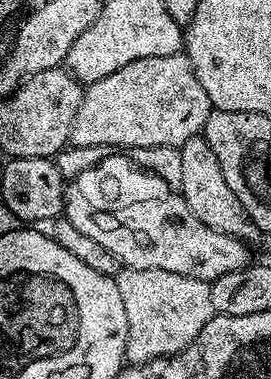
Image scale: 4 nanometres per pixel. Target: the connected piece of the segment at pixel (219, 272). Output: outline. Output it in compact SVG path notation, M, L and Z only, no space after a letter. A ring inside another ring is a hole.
M107 153L96 167L87 167L66 184L63 215L81 233L105 245L123 267L165 269L194 279L213 280L252 262L250 246L230 239L217 229L209 229L189 209L180 192L174 191L161 177L142 171L126 154ZM108 195L120 199L120 207L99 207L99 198Z

